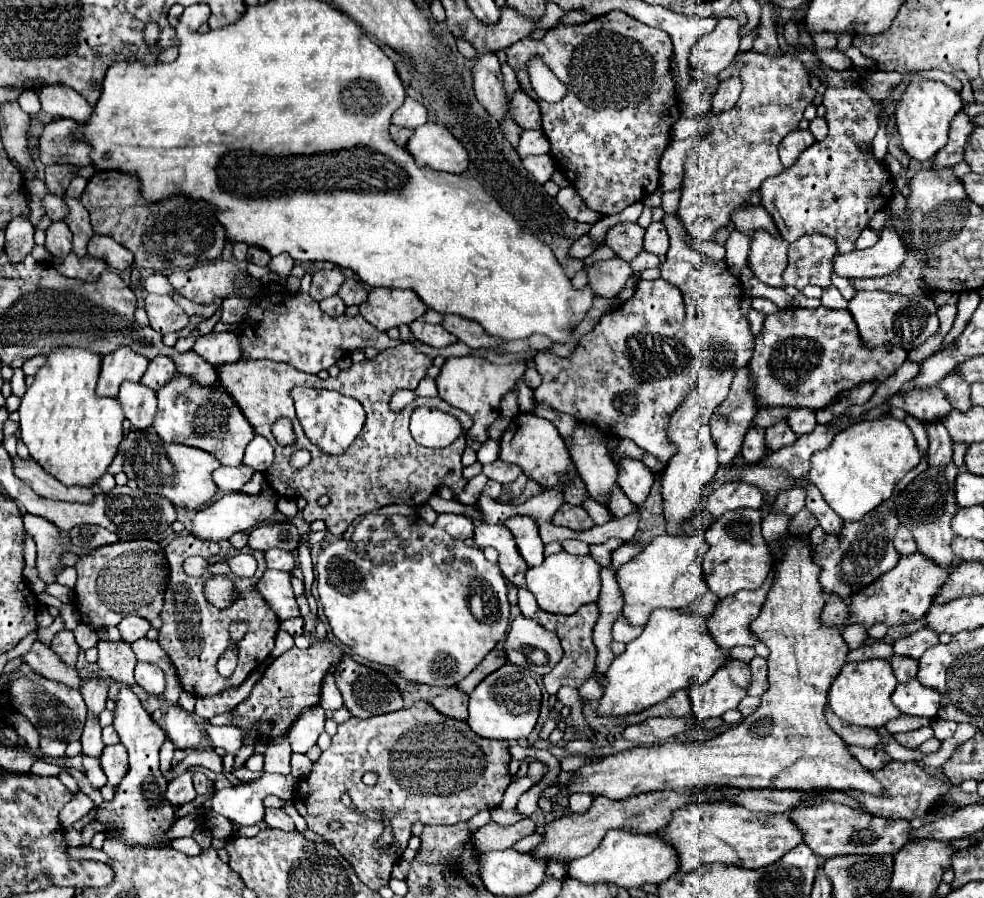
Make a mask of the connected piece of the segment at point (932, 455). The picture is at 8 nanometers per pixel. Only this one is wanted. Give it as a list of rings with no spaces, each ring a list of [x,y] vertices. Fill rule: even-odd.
[[[932,422],[932,424],[926,424],[926,426],[928,426],[926,430],[928,430],[928,440],[930,440],[930,446],[928,446],[930,466],[950,464],[954,442],[952,442],[948,430],[944,428],[942,422]]]

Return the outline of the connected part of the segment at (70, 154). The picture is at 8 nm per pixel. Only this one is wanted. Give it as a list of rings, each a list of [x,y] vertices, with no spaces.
[[[58,118],[46,124],[42,138],[38,142],[38,158],[44,166],[52,164],[90,164],[90,146],[86,142],[76,142],[72,138],[78,124],[74,120]]]

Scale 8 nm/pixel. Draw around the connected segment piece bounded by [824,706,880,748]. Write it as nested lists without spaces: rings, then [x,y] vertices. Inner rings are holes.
[[[826,706],[824,710],[826,714],[826,722],[828,726],[842,736],[842,740],[846,744],[854,744],[854,746],[862,746],[862,748],[876,748],[880,744],[880,736],[876,734],[876,730],[872,728],[860,728],[860,726],[852,726],[852,724],[844,724],[844,720],[840,720],[836,714],[830,712],[830,708]]]

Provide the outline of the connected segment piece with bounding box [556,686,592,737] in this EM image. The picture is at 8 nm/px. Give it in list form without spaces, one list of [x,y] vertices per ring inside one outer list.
[[[564,686],[558,690],[556,697],[563,705],[571,707],[570,716],[575,723],[575,728],[582,734],[589,737],[592,731],[587,727],[583,713],[582,702],[579,700],[579,693],[576,688],[570,686]]]

